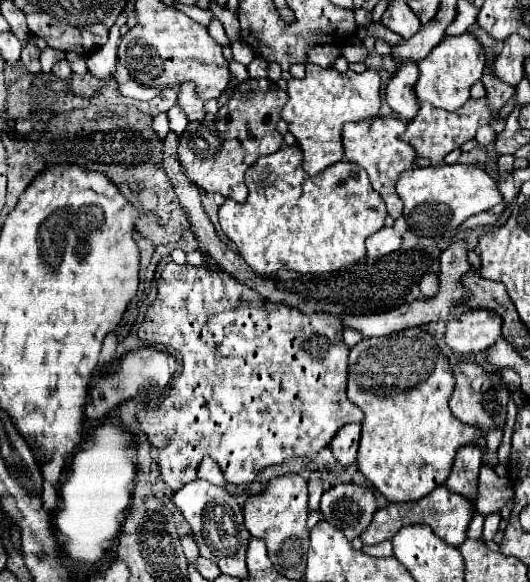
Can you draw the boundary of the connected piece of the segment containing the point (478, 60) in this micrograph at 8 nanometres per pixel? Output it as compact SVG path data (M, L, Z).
M466 32L462 36L450 36L444 38L420 64L420 78L416 84L416 96L422 102L428 102L436 108L454 112L458 110L468 98L470 98L470 88L476 84L486 68L486 56L484 48L476 42L476 38Z

